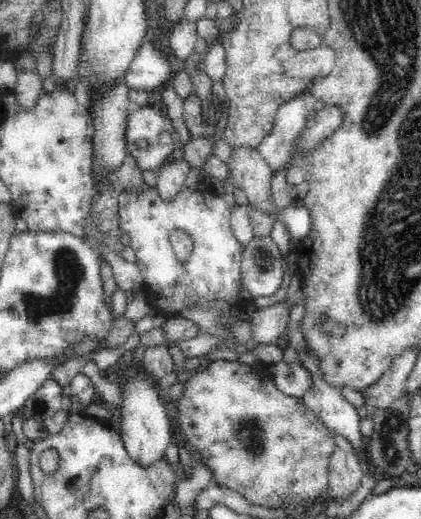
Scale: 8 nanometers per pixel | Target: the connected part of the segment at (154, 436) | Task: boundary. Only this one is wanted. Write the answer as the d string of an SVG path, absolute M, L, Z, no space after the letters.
M135 370L133 374L127 374L121 394L123 394L123 404L119 408L121 410L119 433L122 436L124 447L131 455L131 459L149 468L149 464L156 464L157 460L163 458L165 449L172 442L170 417L157 394L155 382L147 375L141 374L139 370Z

